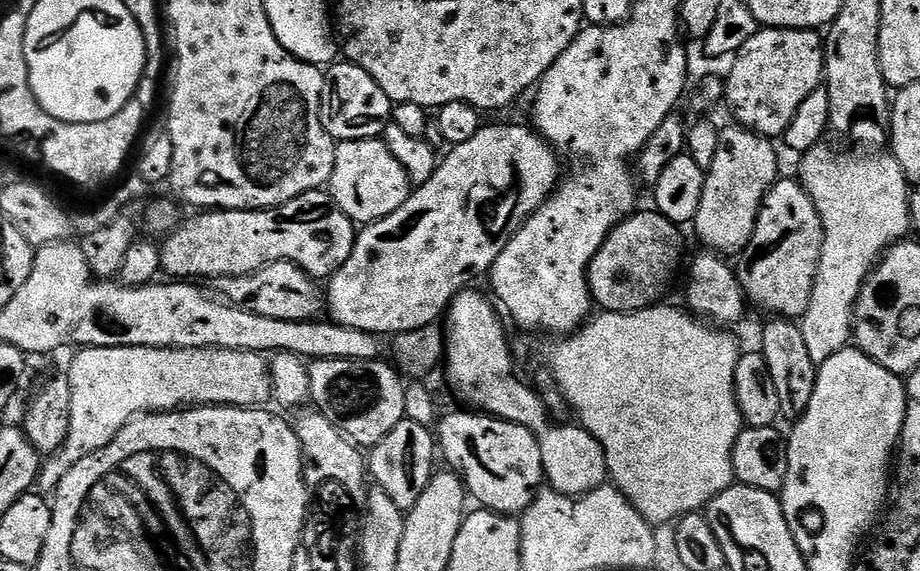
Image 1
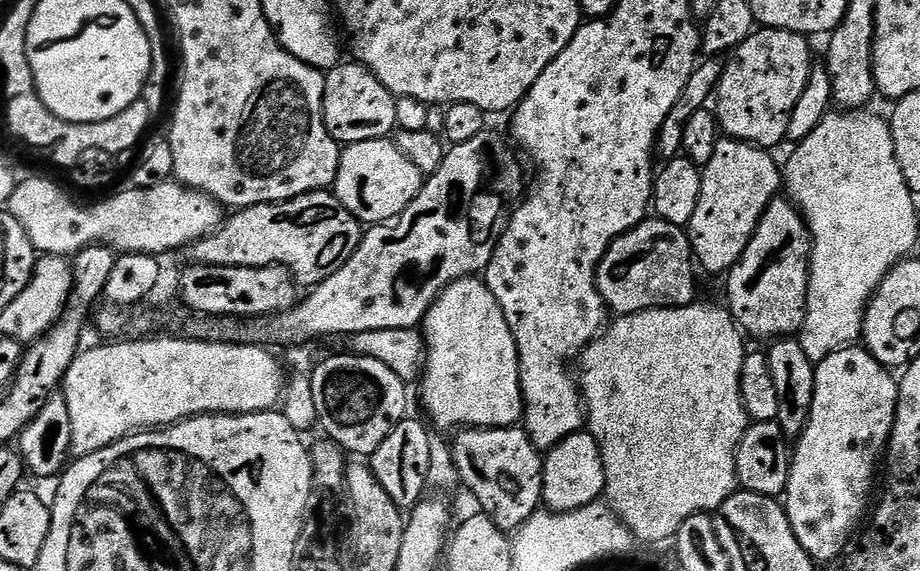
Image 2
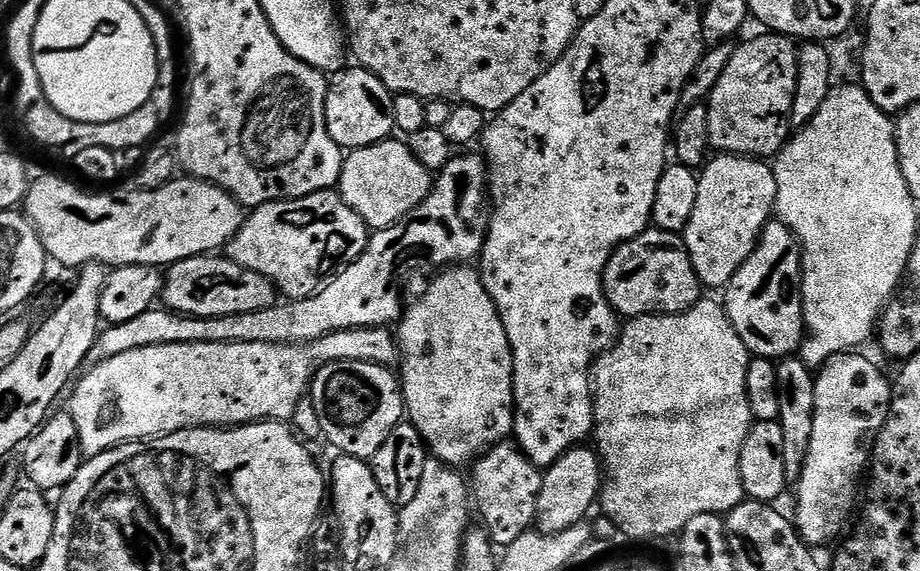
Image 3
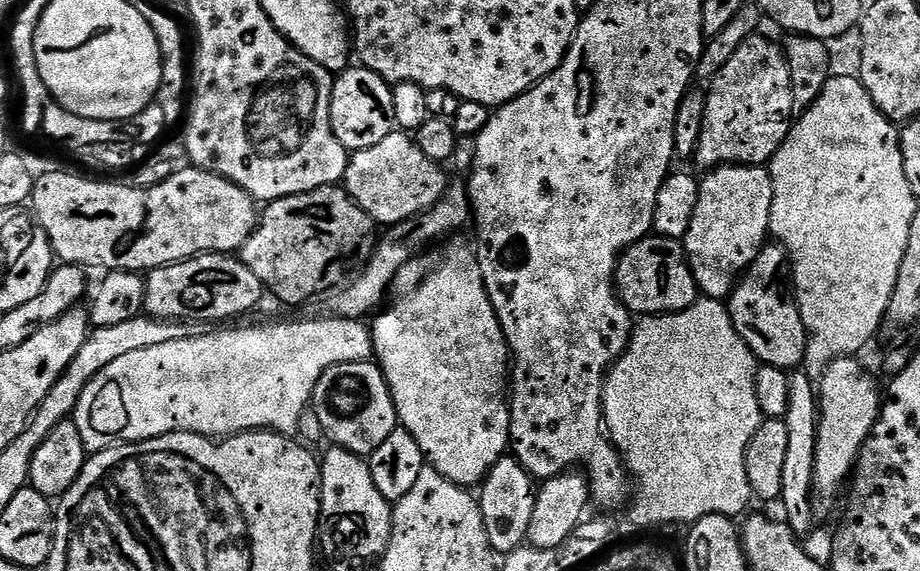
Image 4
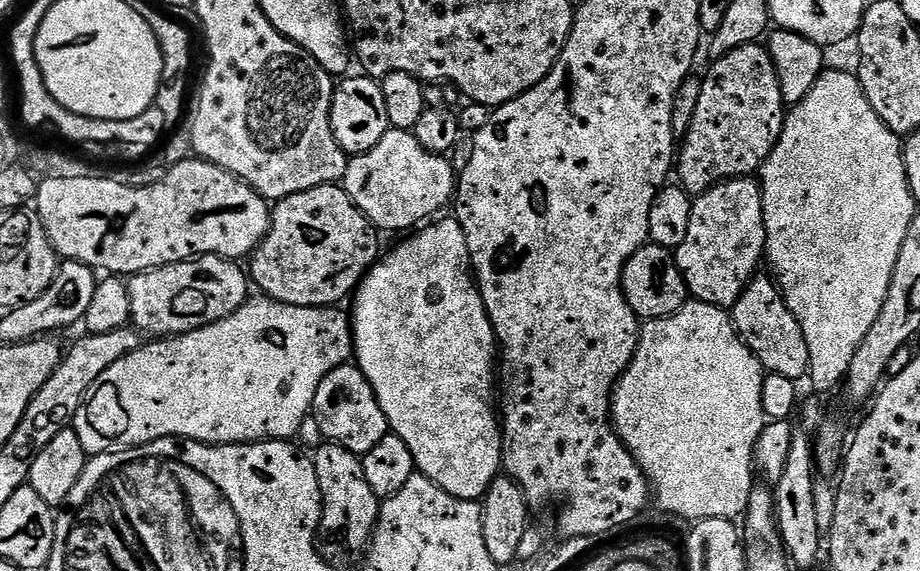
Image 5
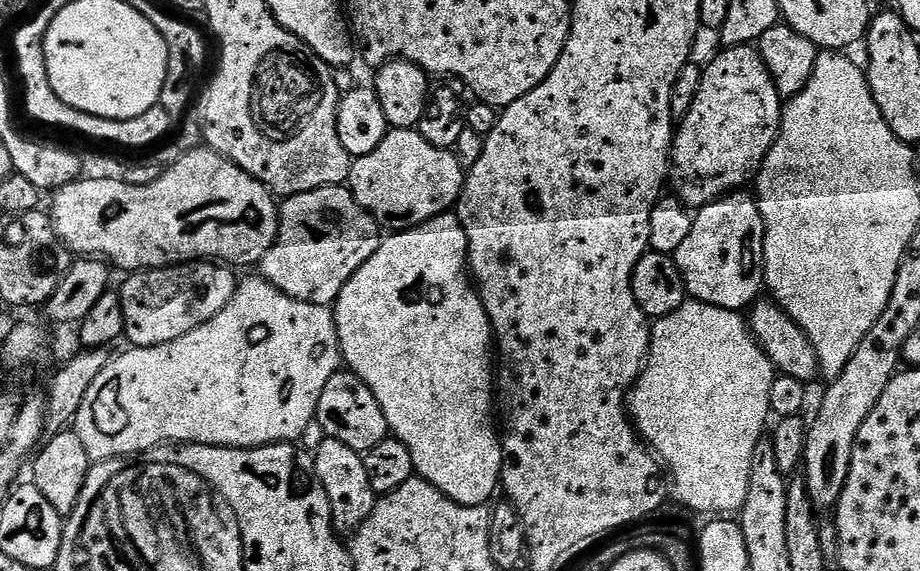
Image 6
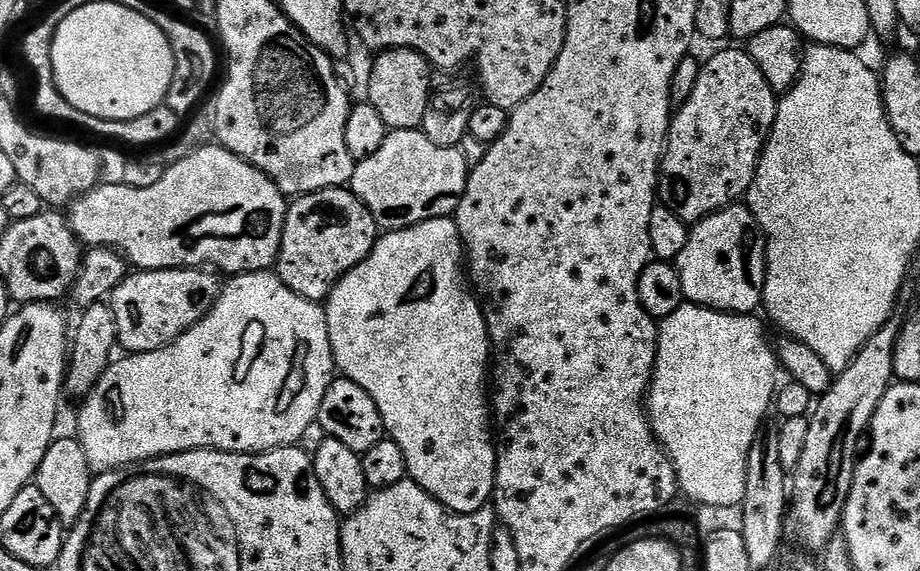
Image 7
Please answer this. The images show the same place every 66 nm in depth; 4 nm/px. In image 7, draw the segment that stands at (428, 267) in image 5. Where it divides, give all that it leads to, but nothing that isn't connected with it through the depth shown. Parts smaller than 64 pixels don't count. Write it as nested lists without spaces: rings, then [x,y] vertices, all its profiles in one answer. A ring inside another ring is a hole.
[[[452,216],[430,218],[426,222],[418,222],[409,228],[397,232],[385,231],[377,239],[372,252],[354,270],[350,270],[334,286],[329,294],[324,313],[328,319],[330,330],[330,346],[334,354],[339,375],[345,380],[353,380],[378,406],[378,414],[382,414],[384,431],[398,446],[402,446],[402,455],[406,457],[407,479],[412,480],[422,490],[429,492],[442,507],[458,514],[474,514],[478,510],[489,507],[492,491],[496,485],[496,446],[494,424],[490,419],[490,341],[488,339],[488,323],[484,321],[484,309],[475,295],[464,289],[466,284],[466,253],[464,243],[460,241],[460,231]]]

